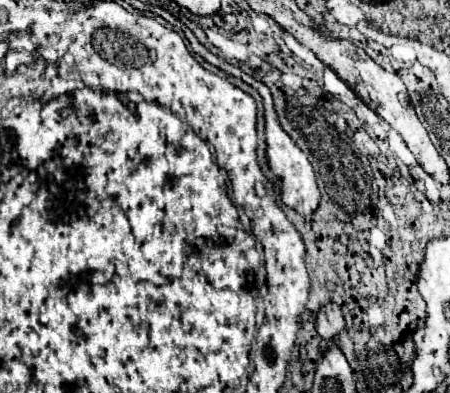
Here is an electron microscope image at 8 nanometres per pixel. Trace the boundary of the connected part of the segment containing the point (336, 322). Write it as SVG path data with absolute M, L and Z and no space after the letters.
M324 303L318 311L316 319L316 331L322 339L332 339L340 329L344 327L342 311L336 303Z

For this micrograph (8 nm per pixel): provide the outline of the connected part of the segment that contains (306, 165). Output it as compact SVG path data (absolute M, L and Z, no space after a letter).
M162 11L162 13L158 13L158 15L162 15L168 23L172 23L176 29L180 29L180 31L184 31L184 35L188 37L188 41L190 41L190 45L192 45L192 49L204 59L204 61L208 61L210 65L214 65L214 67L218 67L218 69L222 69L226 75L232 75L232 77L236 77L236 79L242 79L244 83L248 83L248 85L252 85L260 95L262 95L262 103L264 103L264 119L266 119L266 157L268 157L268 165L270 165L270 169L272 169L272 173L276 173L278 177L280 177L280 183L282 183L282 201L288 205L288 207L292 207L292 209L296 209L298 213L304 213L304 215L308 215L308 213L312 213L316 207L318 207L318 203L320 203L320 193L318 193L318 185L316 185L316 177L314 177L314 169L312 169L312 165L310 165L310 161L308 161L308 157L294 145L294 141L288 137L288 133L284 133L284 129L280 127L280 123L278 123L278 117L276 117L276 113L274 113L274 105L272 105L272 95L270 95L270 89L264 85L264 83L260 83L260 81L256 81L256 79L252 79L250 75L246 75L240 67L236 67L236 65L230 65L230 63L226 63L224 59L220 59L220 57L216 57L214 53L210 53L198 39L196 39L196 35L184 25L184 23L180 23L178 19L174 19L170 13L166 13L166 11Z

